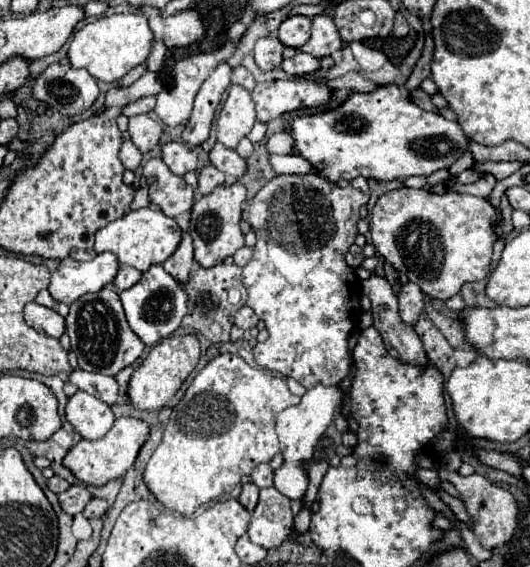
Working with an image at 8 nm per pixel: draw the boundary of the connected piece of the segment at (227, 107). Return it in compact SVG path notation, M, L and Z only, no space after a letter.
M231 85L229 97L219 111L215 121L217 141L229 149L235 149L237 143L251 131L255 125L255 105L249 91L239 85Z

